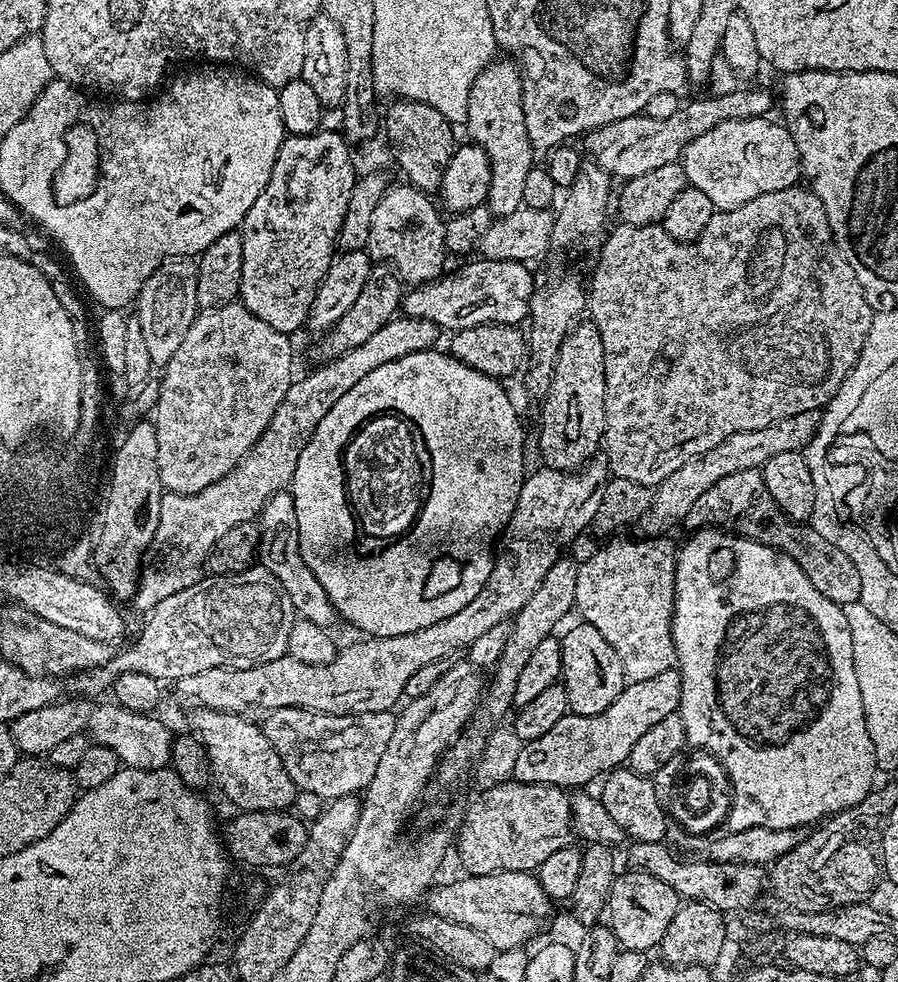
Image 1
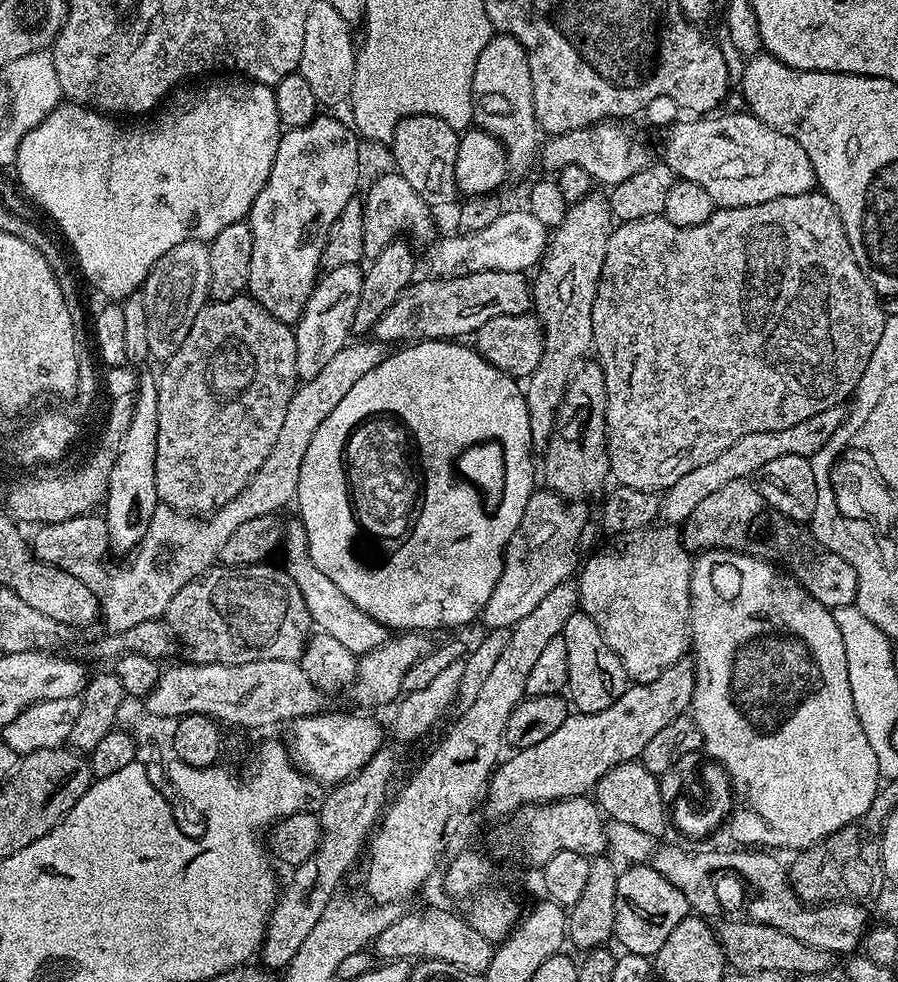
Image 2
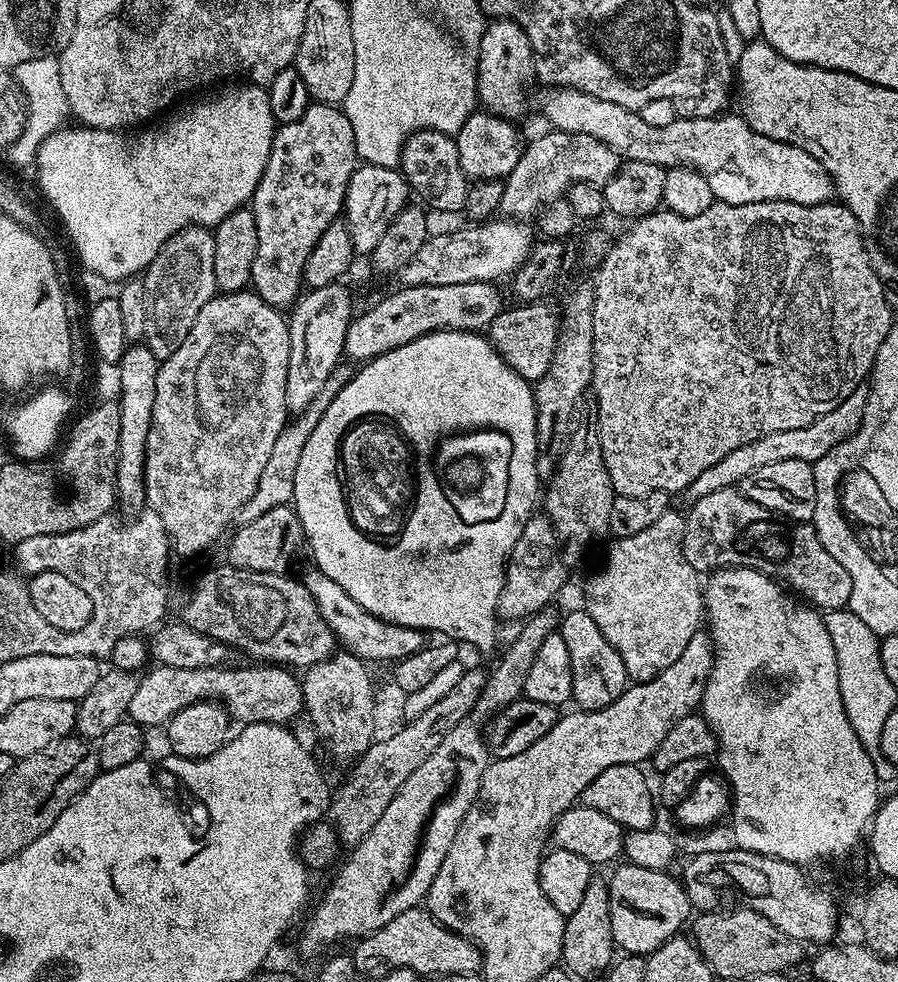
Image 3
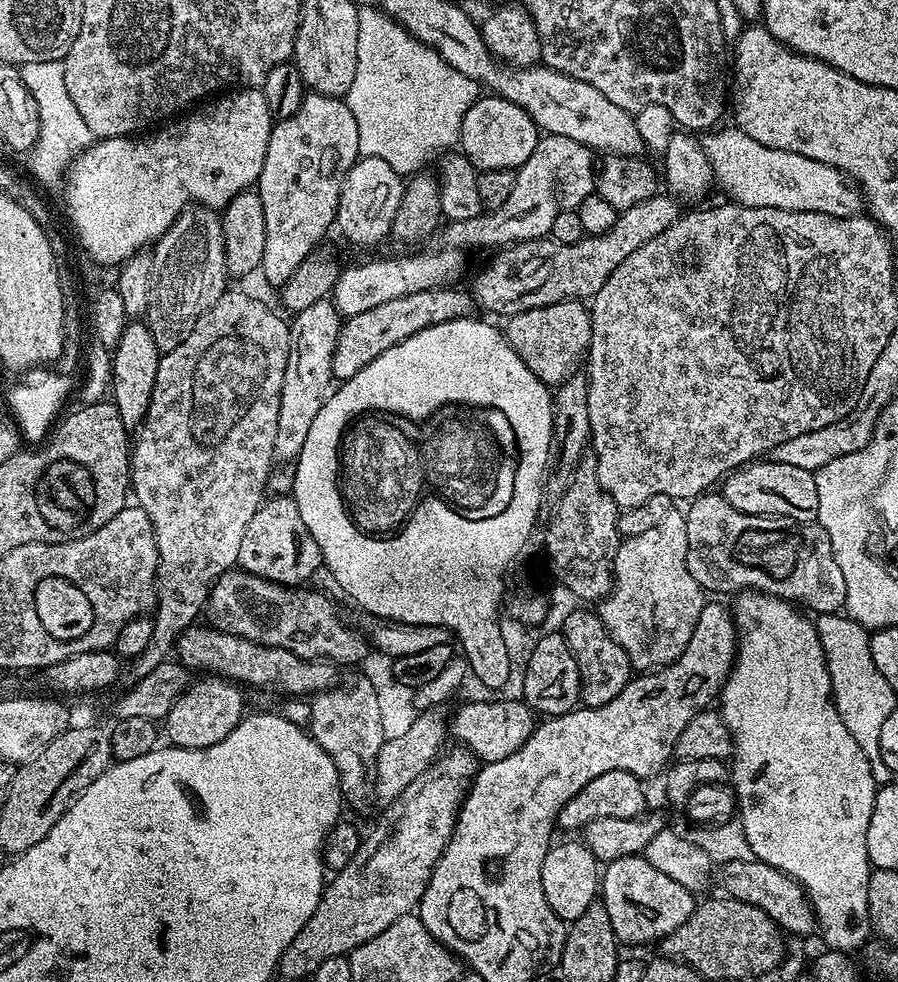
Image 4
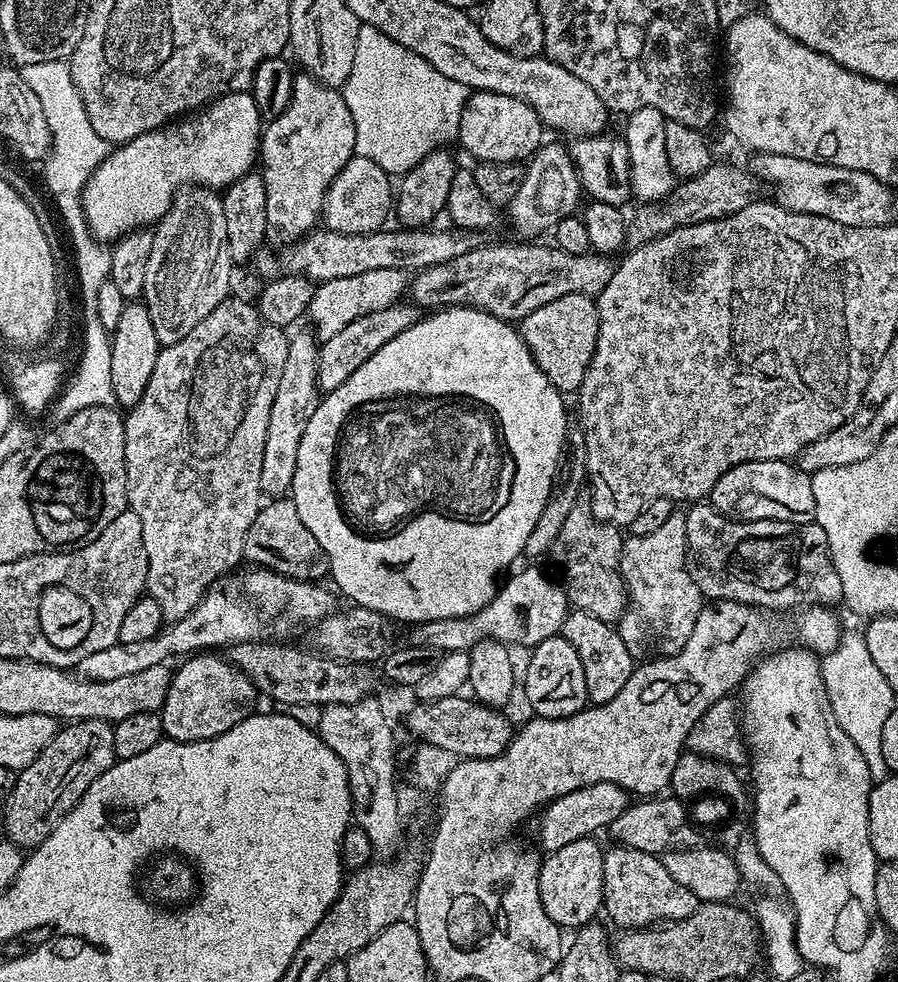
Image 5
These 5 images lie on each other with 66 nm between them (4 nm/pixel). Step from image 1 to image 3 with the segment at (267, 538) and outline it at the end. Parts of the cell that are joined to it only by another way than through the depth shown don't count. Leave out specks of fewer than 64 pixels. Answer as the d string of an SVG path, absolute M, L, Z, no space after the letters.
M315 566L309 568L309 572L303 574L302 581L313 595L314 602L317 603L317 608L321 612L326 626L348 652L373 664L373 662L384 660L395 662L402 657L409 657L410 654L414 654L424 647L426 636L421 629L398 626L394 622L370 614L370 610L358 606L358 602L354 602L354 598L350 598L350 594L346 594L346 590L342 590L342 586L338 586L338 582L334 582L334 578L326 578L326 574L322 574Z

